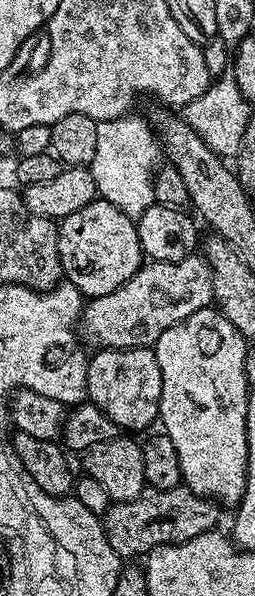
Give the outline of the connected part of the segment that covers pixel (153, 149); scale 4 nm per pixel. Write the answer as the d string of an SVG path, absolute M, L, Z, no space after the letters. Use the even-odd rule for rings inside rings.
M135 114L118 116L115 120L99 120L96 126L96 158L88 165L96 190L116 210L137 218L154 203L154 173L160 164L160 140Z

